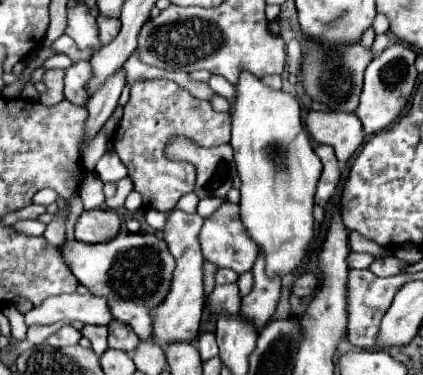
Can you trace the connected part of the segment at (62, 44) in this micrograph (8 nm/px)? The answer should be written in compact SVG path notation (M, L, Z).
M66 34L60 36L54 44L52 44L52 50L58 52L58 54L66 54L72 62L80 62L80 60L90 60L92 58L92 50L86 48L86 50L80 50L72 38L68 38Z

